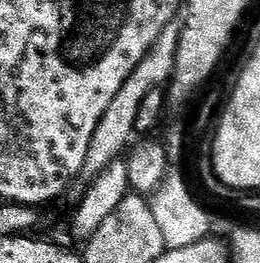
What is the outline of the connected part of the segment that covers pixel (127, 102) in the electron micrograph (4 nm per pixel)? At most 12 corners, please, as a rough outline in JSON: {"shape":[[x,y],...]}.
{"shape":[[164,28],[94,130],[99,176],[129,147],[142,102],[176,71],[180,28]]}

